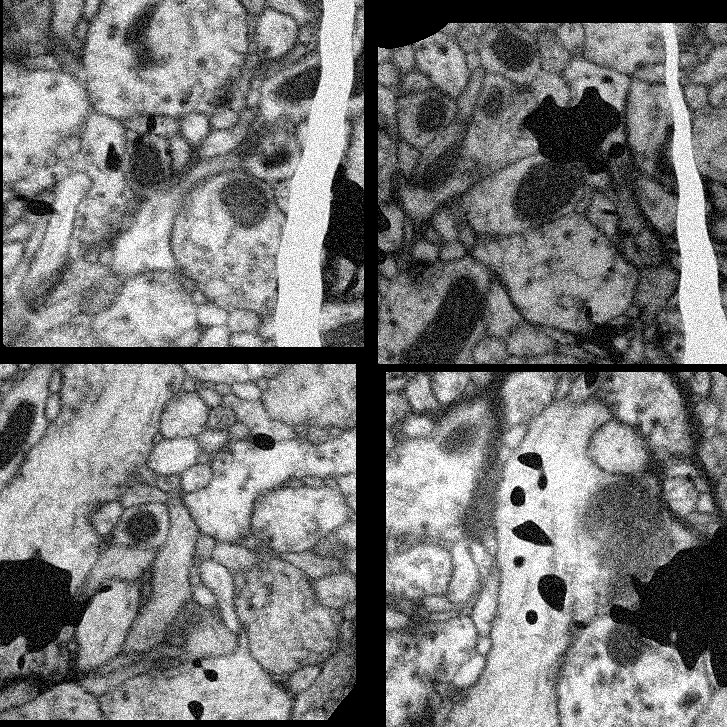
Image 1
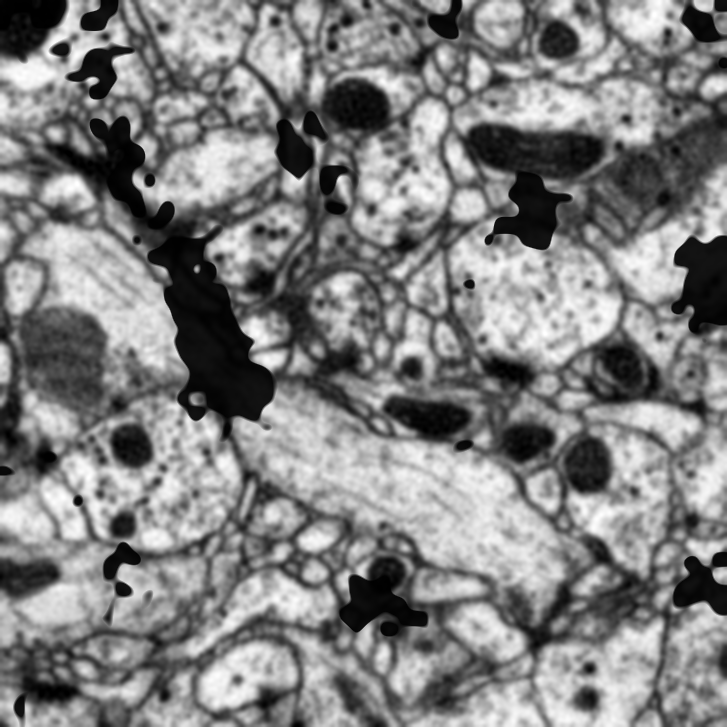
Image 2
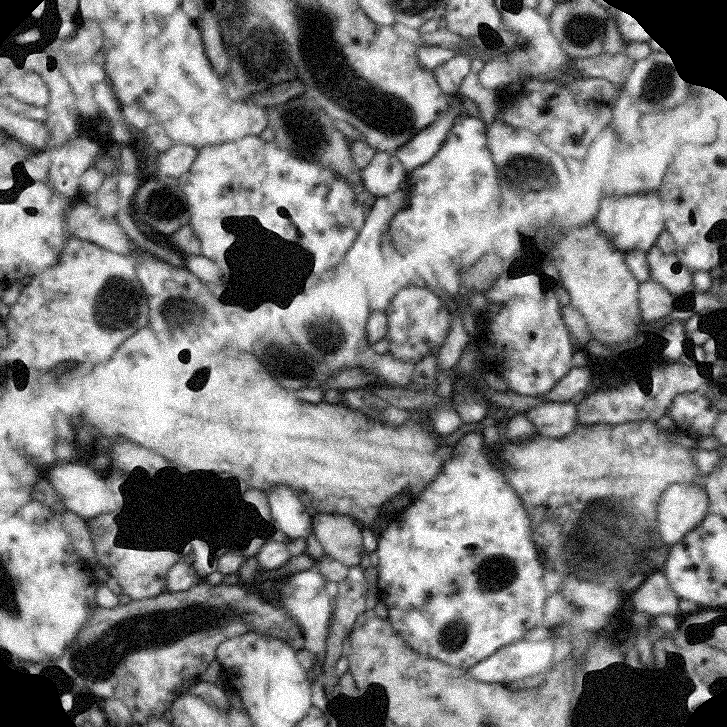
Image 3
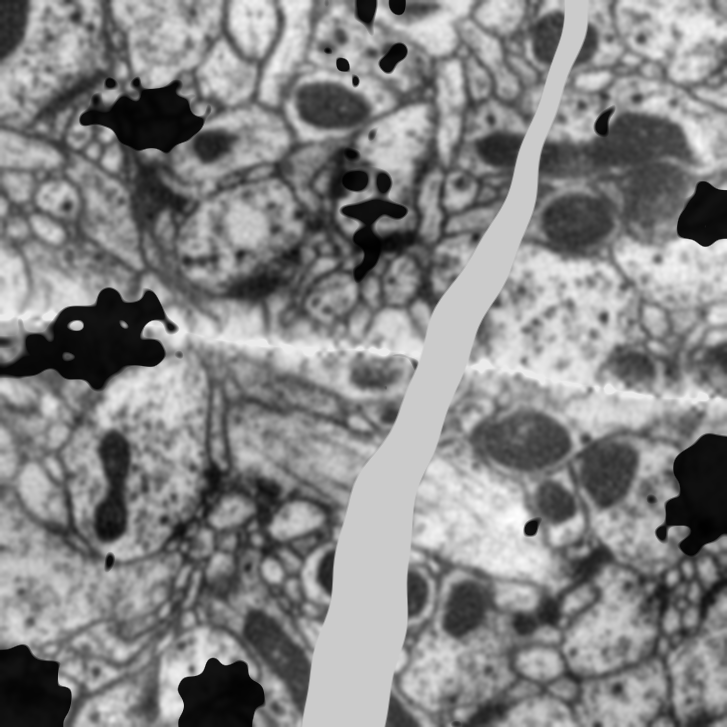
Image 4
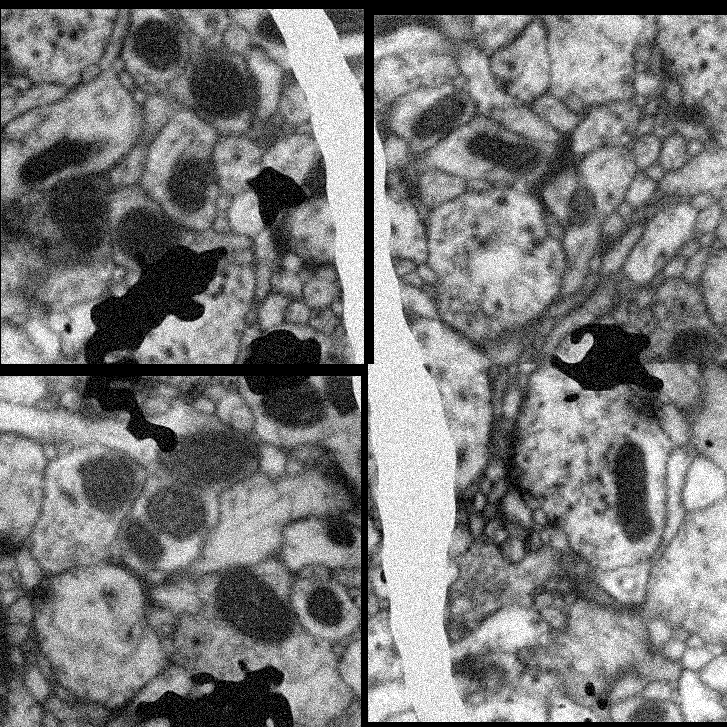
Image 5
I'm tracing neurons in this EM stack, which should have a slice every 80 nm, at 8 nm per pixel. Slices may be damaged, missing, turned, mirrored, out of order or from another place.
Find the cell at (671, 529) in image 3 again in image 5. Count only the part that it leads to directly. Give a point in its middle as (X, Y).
(724, 278)

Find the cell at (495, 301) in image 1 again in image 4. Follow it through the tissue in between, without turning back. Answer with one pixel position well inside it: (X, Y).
(447, 78)

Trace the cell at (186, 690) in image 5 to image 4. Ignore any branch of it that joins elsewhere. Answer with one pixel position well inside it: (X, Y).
(539, 664)

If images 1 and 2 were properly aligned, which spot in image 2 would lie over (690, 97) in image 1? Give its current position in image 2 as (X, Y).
(214, 109)

